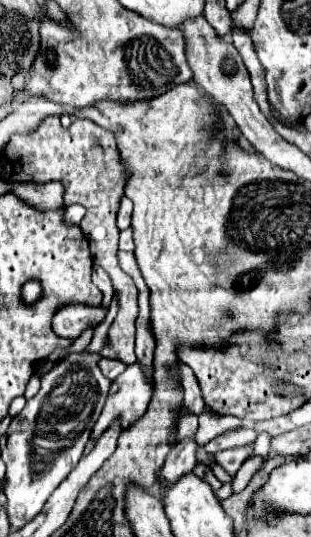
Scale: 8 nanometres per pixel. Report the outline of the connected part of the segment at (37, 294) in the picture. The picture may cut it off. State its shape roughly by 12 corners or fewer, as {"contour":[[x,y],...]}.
{"contour":[[27,280],[21,288],[25,304],[37,302],[43,294],[39,280]]}

